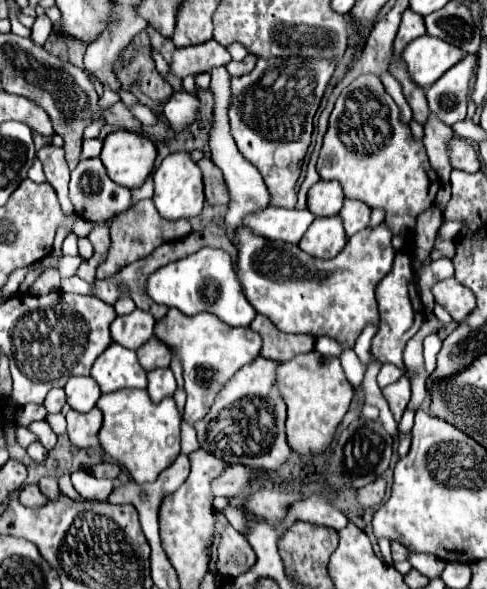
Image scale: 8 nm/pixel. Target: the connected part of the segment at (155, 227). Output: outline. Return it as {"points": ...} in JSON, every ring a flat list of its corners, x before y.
{"points":[[140,200,136,202,130,210,118,214,112,222,110,222,110,248,106,254,106,260,102,264,98,264,96,268,96,278,104,280,112,274,116,274,120,268,124,268,126,264,132,264,140,258,146,258,148,254,152,254,160,244,166,242,176,242,182,240,184,236,188,236,192,232,190,222,188,220,176,220,176,222,168,222,164,220,158,212,156,206,152,204,152,200]]}

